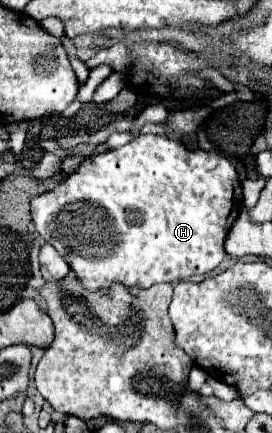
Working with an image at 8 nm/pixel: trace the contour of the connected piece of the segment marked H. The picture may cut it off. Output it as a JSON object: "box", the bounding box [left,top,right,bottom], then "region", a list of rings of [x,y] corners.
{"box":[32,135,242,291],"region":[[[140,135],[132,143],[120,147],[120,149],[110,149],[108,153],[86,157],[84,163],[80,165],[80,169],[76,173],[68,175],[68,179],[62,181],[60,185],[56,185],[54,191],[42,193],[42,195],[32,199],[32,221],[36,225],[38,235],[46,243],[50,243],[66,259],[70,269],[76,273],[78,281],[82,281],[82,285],[88,287],[90,291],[108,291],[116,283],[120,283],[124,287],[148,289],[156,283],[184,281],[192,275],[210,273],[212,269],[216,269],[220,265],[220,261],[226,255],[224,239],[226,239],[226,233],[230,231],[232,223],[240,215],[240,211],[242,211],[242,187],[240,187],[240,181],[238,181],[236,167],[226,157],[222,157],[218,153],[208,153],[208,151],[202,151],[202,149],[190,151],[184,145],[180,145],[178,141],[164,137],[164,135]]]}

